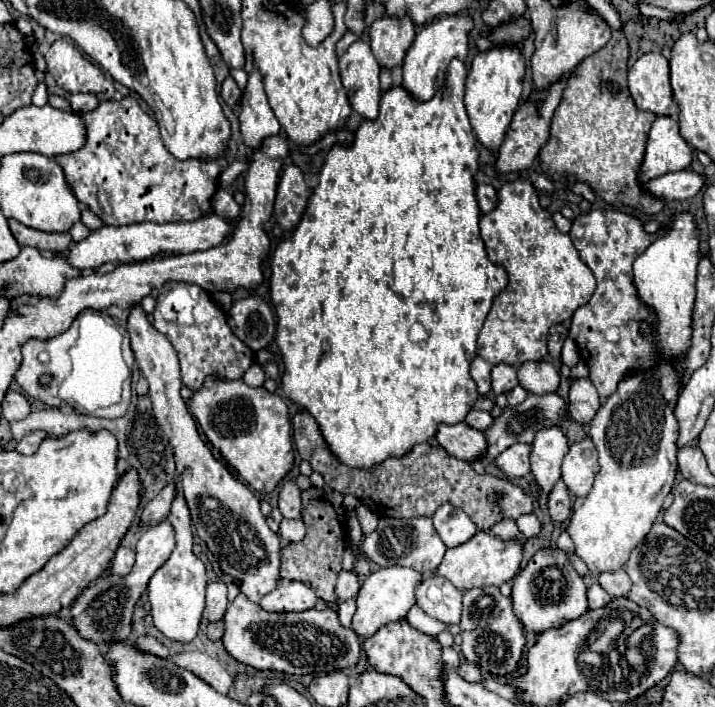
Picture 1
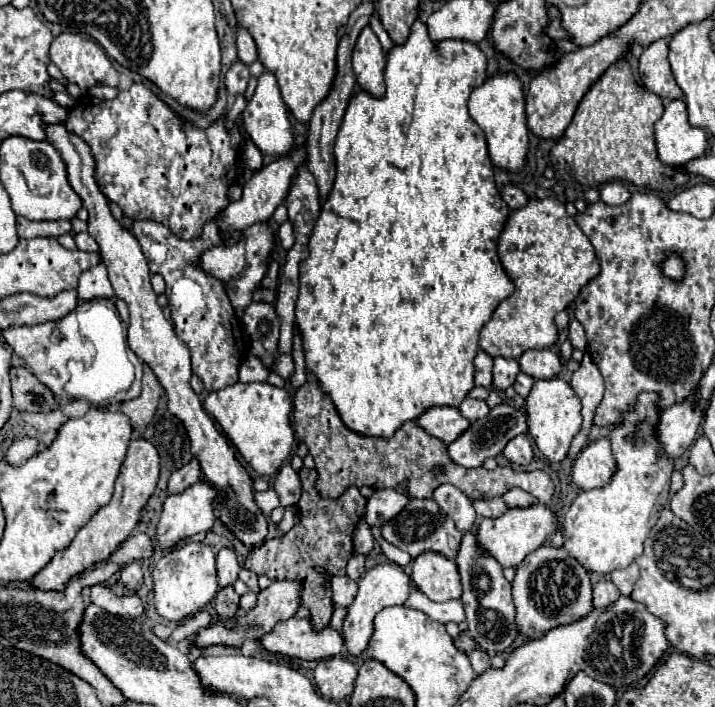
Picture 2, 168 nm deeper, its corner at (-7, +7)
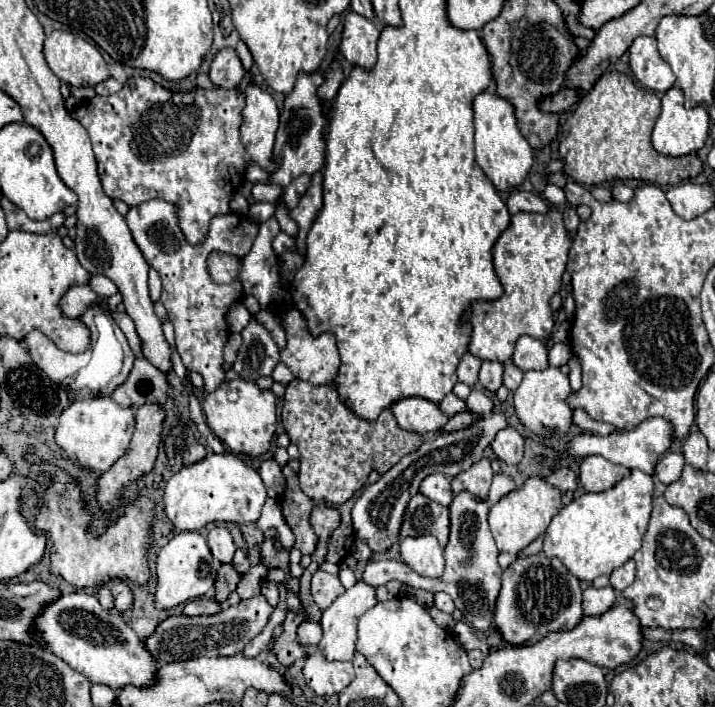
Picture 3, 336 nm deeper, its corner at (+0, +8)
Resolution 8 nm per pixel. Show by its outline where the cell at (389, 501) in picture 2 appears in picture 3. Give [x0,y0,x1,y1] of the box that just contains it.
[353,413,507,553]

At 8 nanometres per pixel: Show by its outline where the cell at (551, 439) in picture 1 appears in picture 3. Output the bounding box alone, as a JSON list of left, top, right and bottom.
[515,367,573,437]

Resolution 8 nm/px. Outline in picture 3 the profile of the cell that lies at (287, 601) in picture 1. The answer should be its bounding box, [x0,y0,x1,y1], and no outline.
[145,595,273,663]

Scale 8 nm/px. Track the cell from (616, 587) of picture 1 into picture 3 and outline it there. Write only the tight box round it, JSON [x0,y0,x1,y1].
[611,561,635,591]

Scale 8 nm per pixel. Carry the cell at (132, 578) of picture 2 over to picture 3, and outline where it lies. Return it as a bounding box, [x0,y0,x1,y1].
[109,579,133,611]

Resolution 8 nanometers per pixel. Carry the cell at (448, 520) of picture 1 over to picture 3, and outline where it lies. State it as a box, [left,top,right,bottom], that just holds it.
[419,473,453,507]

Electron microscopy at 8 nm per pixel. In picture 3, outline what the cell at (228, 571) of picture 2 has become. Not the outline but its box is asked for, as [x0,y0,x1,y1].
[207,525,235,565]

